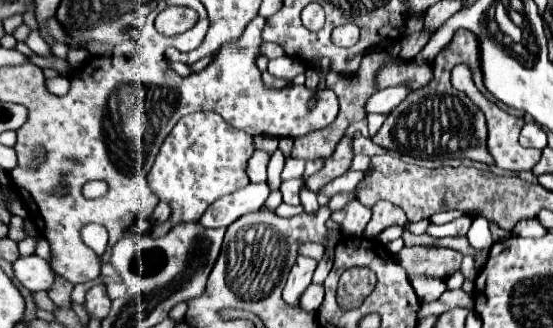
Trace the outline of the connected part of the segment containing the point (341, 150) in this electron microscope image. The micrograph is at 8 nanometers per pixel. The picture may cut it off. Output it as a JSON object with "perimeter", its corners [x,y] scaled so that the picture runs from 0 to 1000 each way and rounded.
{"perimeter":[[[618,418],[618,430],[608,442],[608,460],[593,479],[593,491],[586,497],[586,509],[568,527],[564,540],[553,546],[553,570],[564,582],[564,588],[575,588],[590,558],[597,558],[604,540],[618,534],[622,521],[633,515],[633,497],[637,497],[637,424],[633,418]]]}

